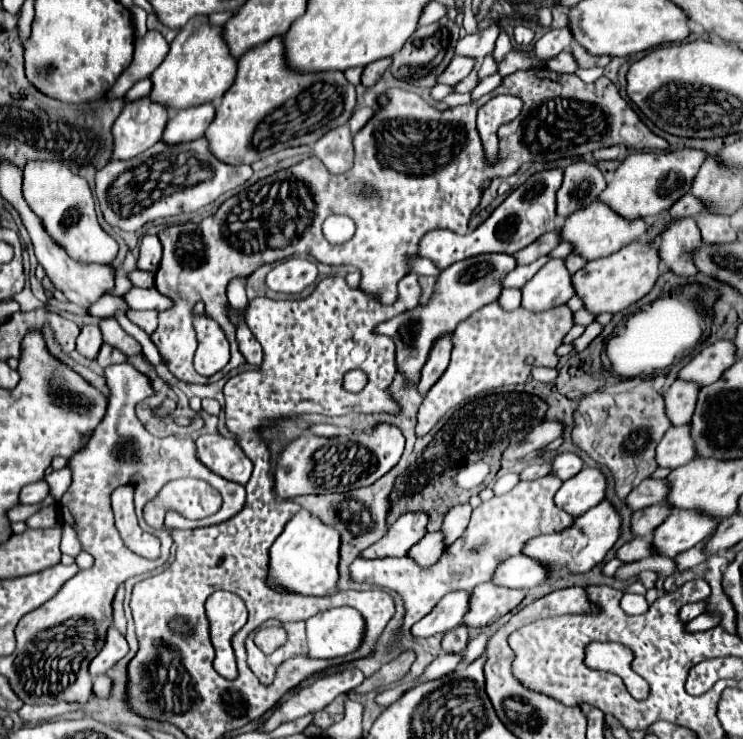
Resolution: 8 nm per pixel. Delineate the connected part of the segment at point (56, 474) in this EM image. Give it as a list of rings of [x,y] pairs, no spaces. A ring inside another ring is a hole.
[[[67,467],[61,471],[53,471],[51,475],[45,475],[45,481],[49,485],[49,495],[59,503],[59,499],[63,497],[67,487],[71,485],[71,471]]]

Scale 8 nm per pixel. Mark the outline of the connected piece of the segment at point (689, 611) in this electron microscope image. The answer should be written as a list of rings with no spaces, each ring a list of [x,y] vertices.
[[[705,599],[705,601],[697,601],[697,603],[689,603],[687,607],[681,607],[679,617],[681,617],[683,621],[691,621],[691,619],[695,619],[697,615],[701,615],[705,609],[707,609],[707,599]]]

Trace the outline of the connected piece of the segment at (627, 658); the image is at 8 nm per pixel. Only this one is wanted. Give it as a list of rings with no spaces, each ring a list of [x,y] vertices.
[[[589,643],[585,647],[585,665],[619,675],[621,679],[639,679],[631,669],[631,655],[633,651],[623,643]]]

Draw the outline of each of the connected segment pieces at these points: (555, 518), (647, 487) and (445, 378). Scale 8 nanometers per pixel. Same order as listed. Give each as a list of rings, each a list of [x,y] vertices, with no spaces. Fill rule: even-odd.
[[[547,475],[533,481],[519,481],[509,493],[483,501],[479,507],[473,509],[465,533],[455,543],[445,547],[439,561],[431,567],[421,567],[411,557],[385,557],[385,559],[359,557],[351,565],[351,577],[361,583],[367,581],[383,589],[397,591],[403,597],[407,609],[403,619],[403,629],[409,629],[417,621],[421,621],[423,615],[431,613],[431,609],[447,593],[457,589],[471,591],[479,583],[491,581],[497,565],[509,559],[511,555],[521,553],[529,539],[545,533],[559,533],[563,529],[569,529],[575,517],[555,507],[553,503],[553,497],[561,485],[563,485],[561,479],[557,479],[555,475]]]
[[[645,479],[631,495],[627,497],[627,505],[637,511],[647,505],[655,503],[665,503],[669,495],[669,481],[667,479]]]
[[[489,303],[485,307],[481,307],[479,311],[471,313],[463,323],[459,323],[459,327],[453,331],[453,355],[451,355],[451,363],[447,367],[447,371],[439,377],[439,381],[427,391],[421,407],[419,407],[419,415],[417,415],[417,435],[427,435],[437,421],[447,413],[447,409],[459,405],[465,399],[478,398],[489,392],[501,390],[501,388],[526,383],[527,377],[531,375],[531,369],[535,367],[551,367],[555,369],[559,363],[557,357],[557,347],[563,343],[563,337],[569,333],[569,329],[573,327],[573,311],[567,305],[557,305],[553,309],[547,311],[527,311],[523,307],[517,307],[515,311],[505,311],[499,303]],[[533,355],[535,361],[527,363],[525,359]]]

